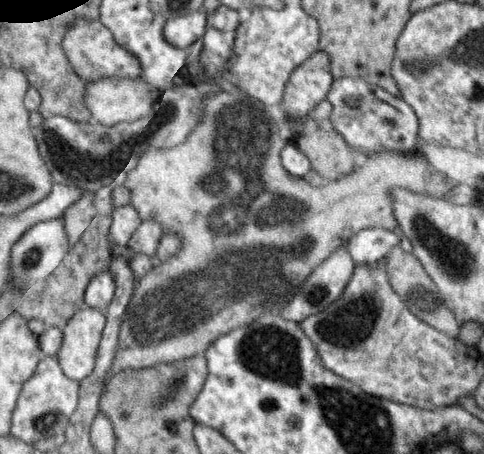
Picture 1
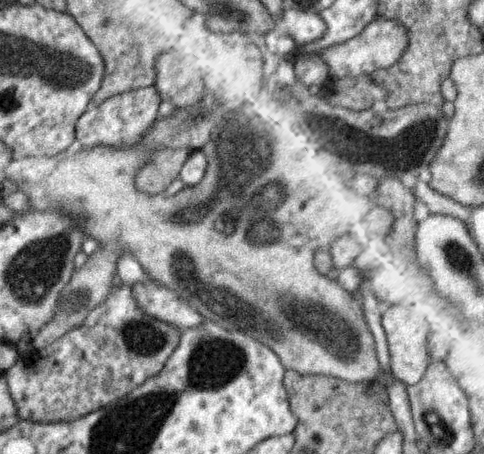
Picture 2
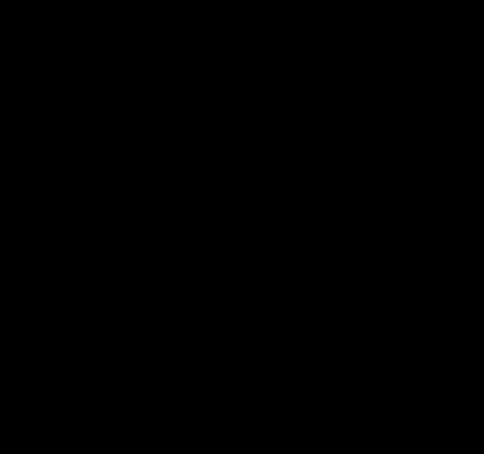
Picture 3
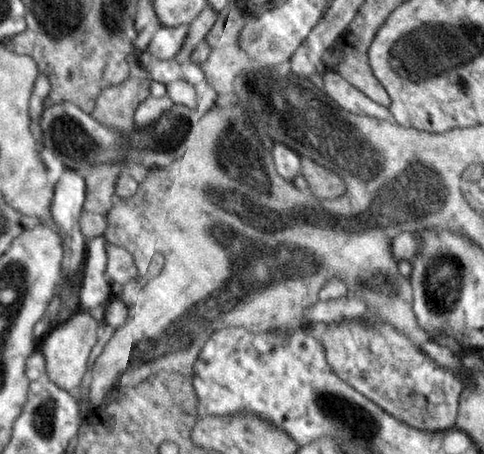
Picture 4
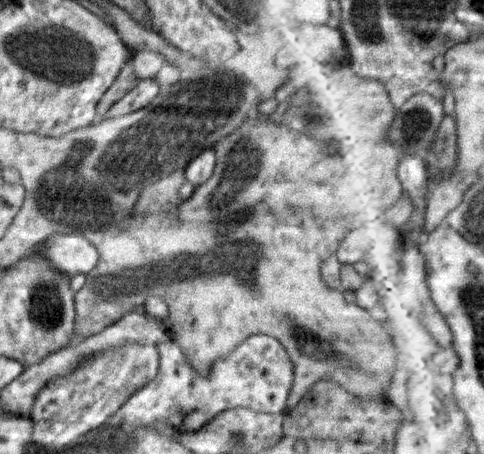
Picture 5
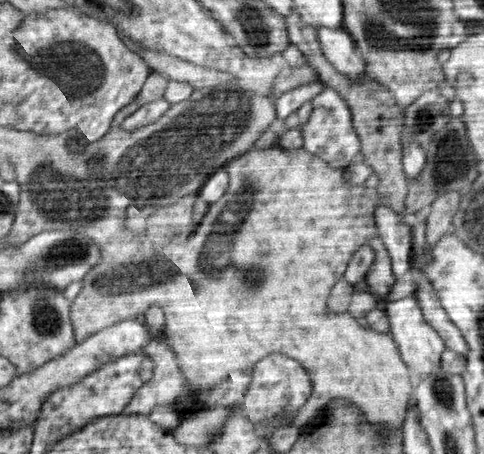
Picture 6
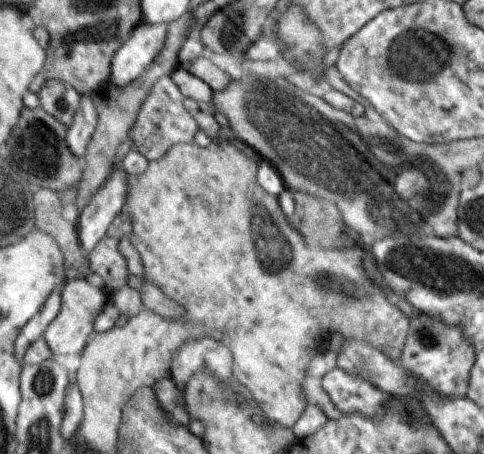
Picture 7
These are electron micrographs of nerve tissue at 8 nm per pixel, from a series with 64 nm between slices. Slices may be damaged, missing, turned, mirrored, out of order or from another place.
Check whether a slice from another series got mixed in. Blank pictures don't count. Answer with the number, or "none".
none

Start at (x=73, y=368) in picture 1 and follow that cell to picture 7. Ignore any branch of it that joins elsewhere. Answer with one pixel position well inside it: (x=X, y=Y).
(x=68, y=335)

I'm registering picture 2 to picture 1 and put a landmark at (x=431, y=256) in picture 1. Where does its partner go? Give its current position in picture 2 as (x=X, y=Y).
(x=55, y=264)

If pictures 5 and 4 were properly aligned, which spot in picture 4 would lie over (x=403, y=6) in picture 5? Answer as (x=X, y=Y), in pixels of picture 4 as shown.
(x=79, y=12)

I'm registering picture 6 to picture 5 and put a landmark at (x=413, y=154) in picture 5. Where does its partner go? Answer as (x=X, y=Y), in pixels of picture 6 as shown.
(x=417, y=155)

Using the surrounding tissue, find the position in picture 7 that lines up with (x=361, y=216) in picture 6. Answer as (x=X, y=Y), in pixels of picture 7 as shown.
(x=129, y=206)

